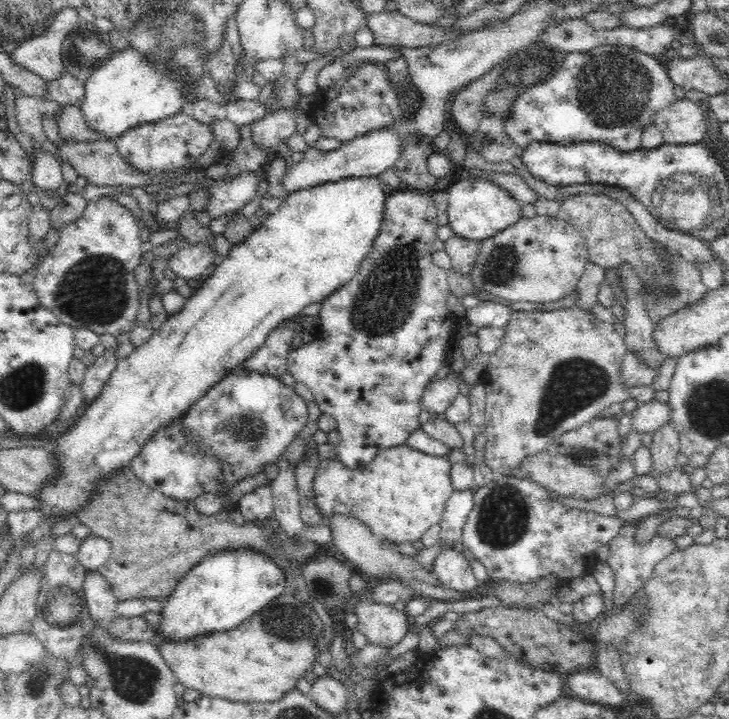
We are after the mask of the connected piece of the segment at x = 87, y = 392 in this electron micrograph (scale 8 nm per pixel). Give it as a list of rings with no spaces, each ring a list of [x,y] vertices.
[[[114,347],[106,348],[101,356],[97,356],[94,363],[87,367],[83,381],[81,382],[81,391],[83,394],[84,405],[81,411],[102,392],[102,387],[106,384],[106,380],[110,378],[110,374],[118,364],[118,359],[114,355]]]

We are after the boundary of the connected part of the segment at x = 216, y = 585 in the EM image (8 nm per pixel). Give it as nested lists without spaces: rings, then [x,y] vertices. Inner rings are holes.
[[[228,549],[208,553],[197,562],[163,600],[161,622],[154,626],[163,642],[188,642],[212,632],[232,630],[285,592],[284,570],[254,549]]]

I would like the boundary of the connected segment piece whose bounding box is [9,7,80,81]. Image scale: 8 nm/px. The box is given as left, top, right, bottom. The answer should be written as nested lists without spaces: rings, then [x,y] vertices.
[[[61,8],[38,36],[29,38],[9,52],[10,58],[45,81],[56,80],[65,72],[62,58],[64,38],[79,24],[76,8]]]

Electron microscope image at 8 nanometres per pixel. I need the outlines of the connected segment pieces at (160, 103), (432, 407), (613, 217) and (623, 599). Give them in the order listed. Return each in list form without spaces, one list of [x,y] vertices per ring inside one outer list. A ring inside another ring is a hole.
[[[132,46],[114,50],[83,83],[84,98],[80,109],[86,124],[109,141],[138,124],[156,122],[189,107],[186,81],[176,81],[170,73],[156,69],[154,61],[144,59],[144,55]]]
[[[450,371],[450,375],[445,378],[428,382],[421,398],[421,408],[432,415],[444,413],[459,394],[459,383],[456,379],[459,375]]]
[[[576,194],[562,198],[559,203],[557,217],[574,226],[584,237],[590,262],[604,270],[618,268],[624,263],[632,265],[643,285],[644,307],[652,322],[656,323],[706,296],[708,290],[701,282],[698,267],[674,251],[663,250],[661,243],[648,238],[622,202],[607,195]]]
[[[623,522],[618,534],[609,542],[609,555],[607,563],[611,566],[615,575],[615,587],[612,601],[616,606],[623,607],[640,592],[643,584],[652,576],[654,567],[667,556],[670,556],[677,548],[672,538],[654,534],[649,542],[634,543],[634,534],[637,529],[636,522]]]

